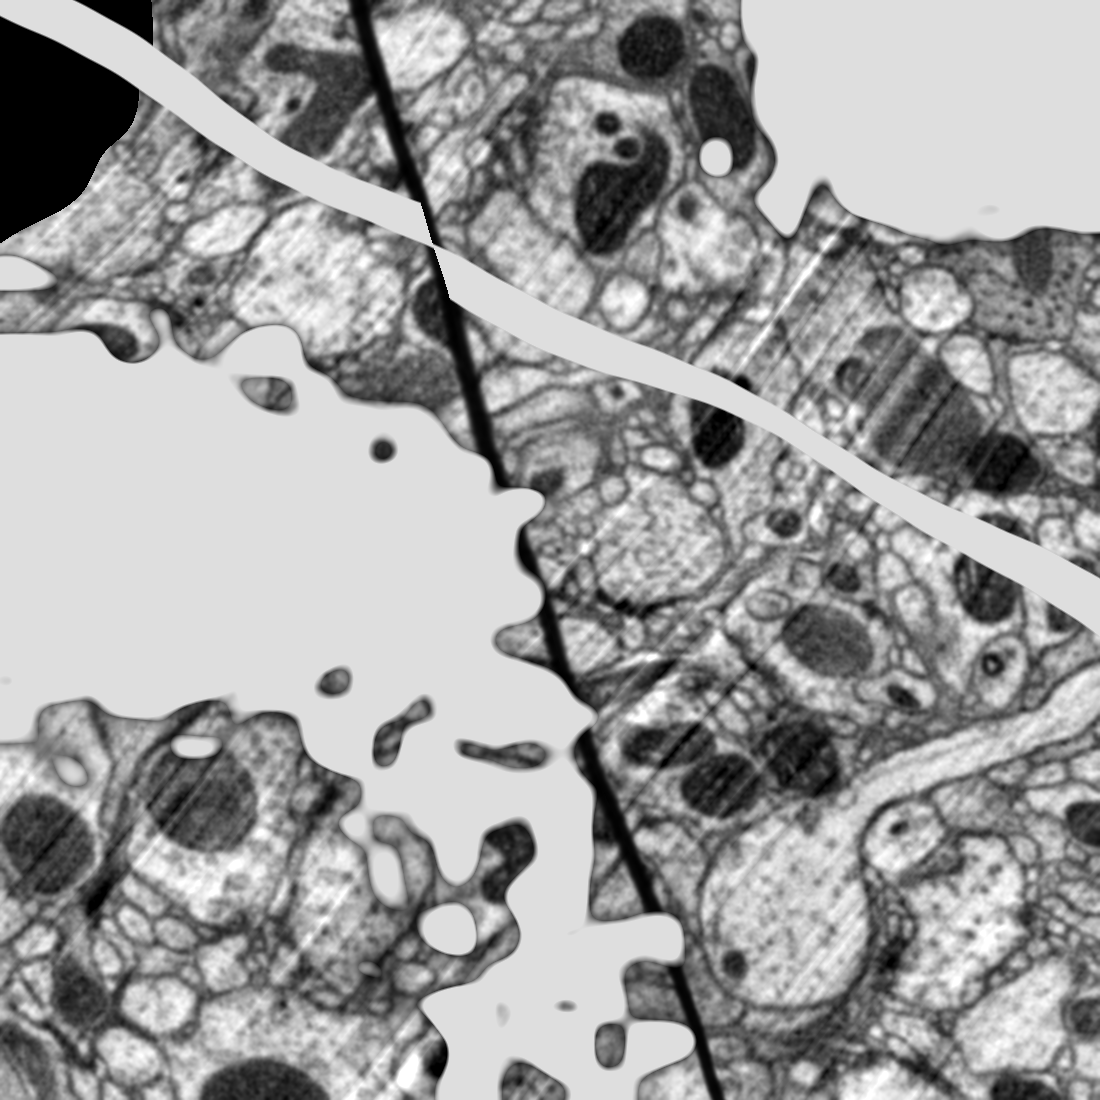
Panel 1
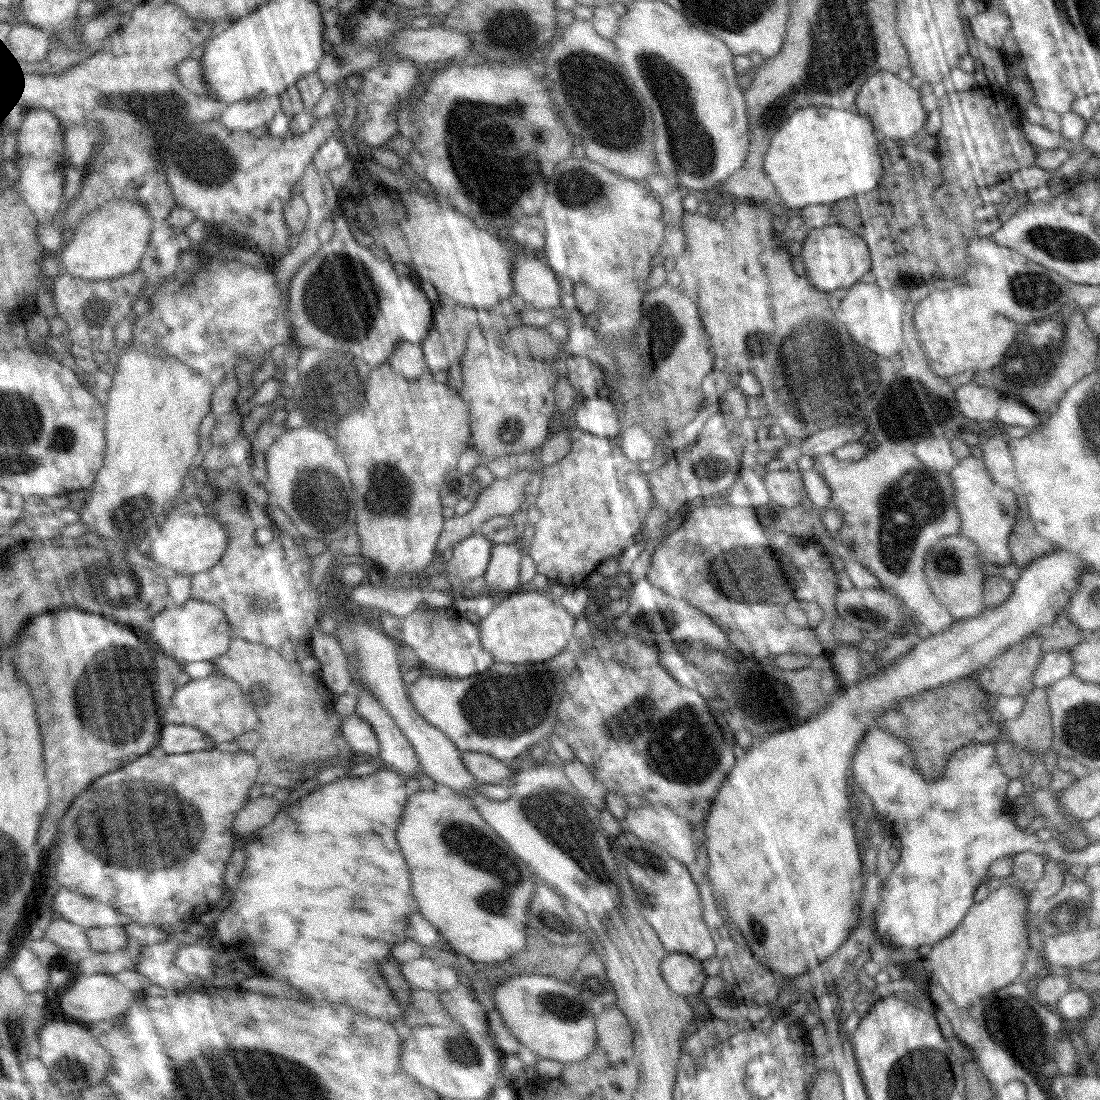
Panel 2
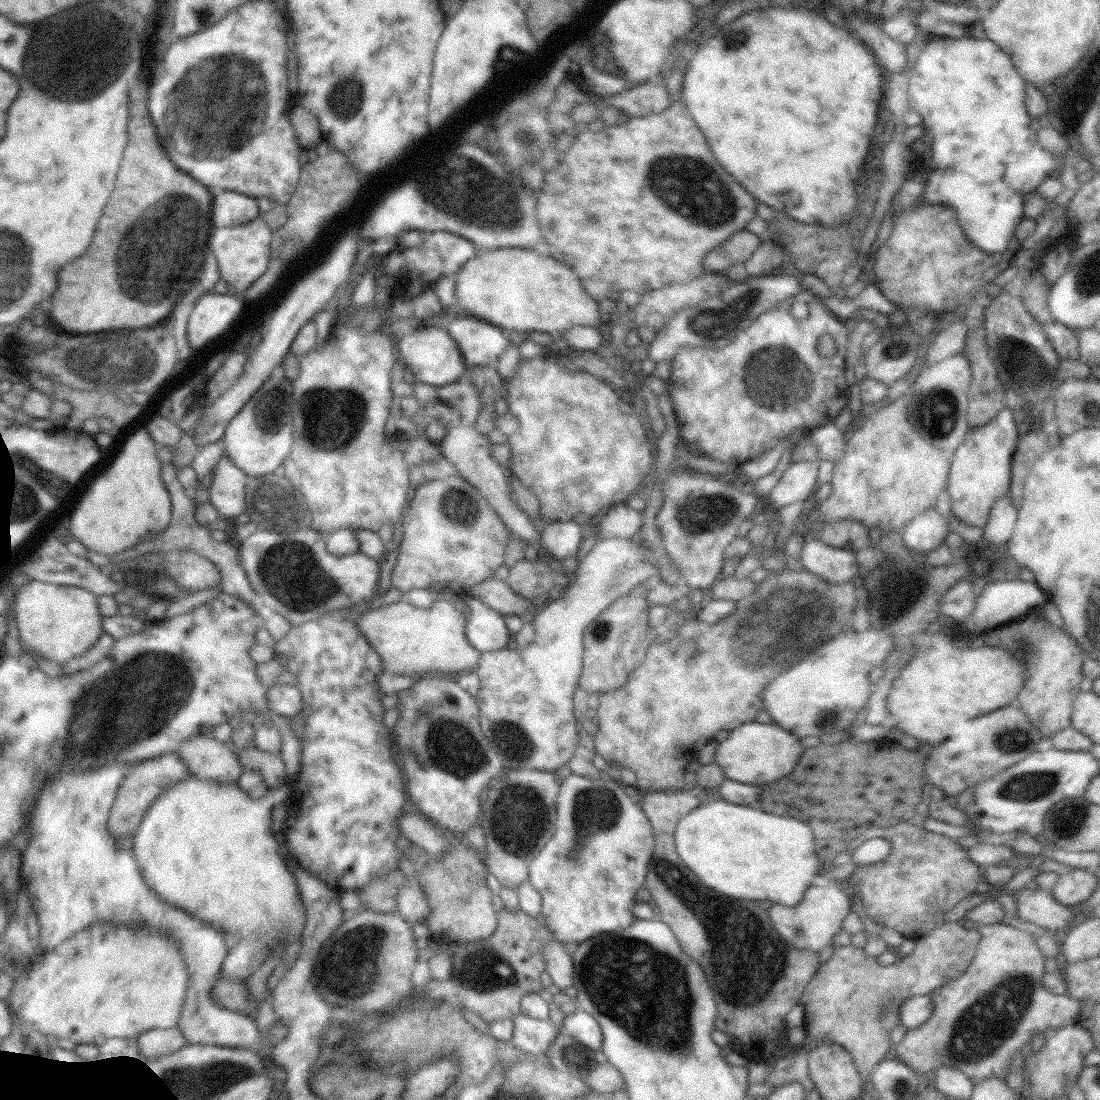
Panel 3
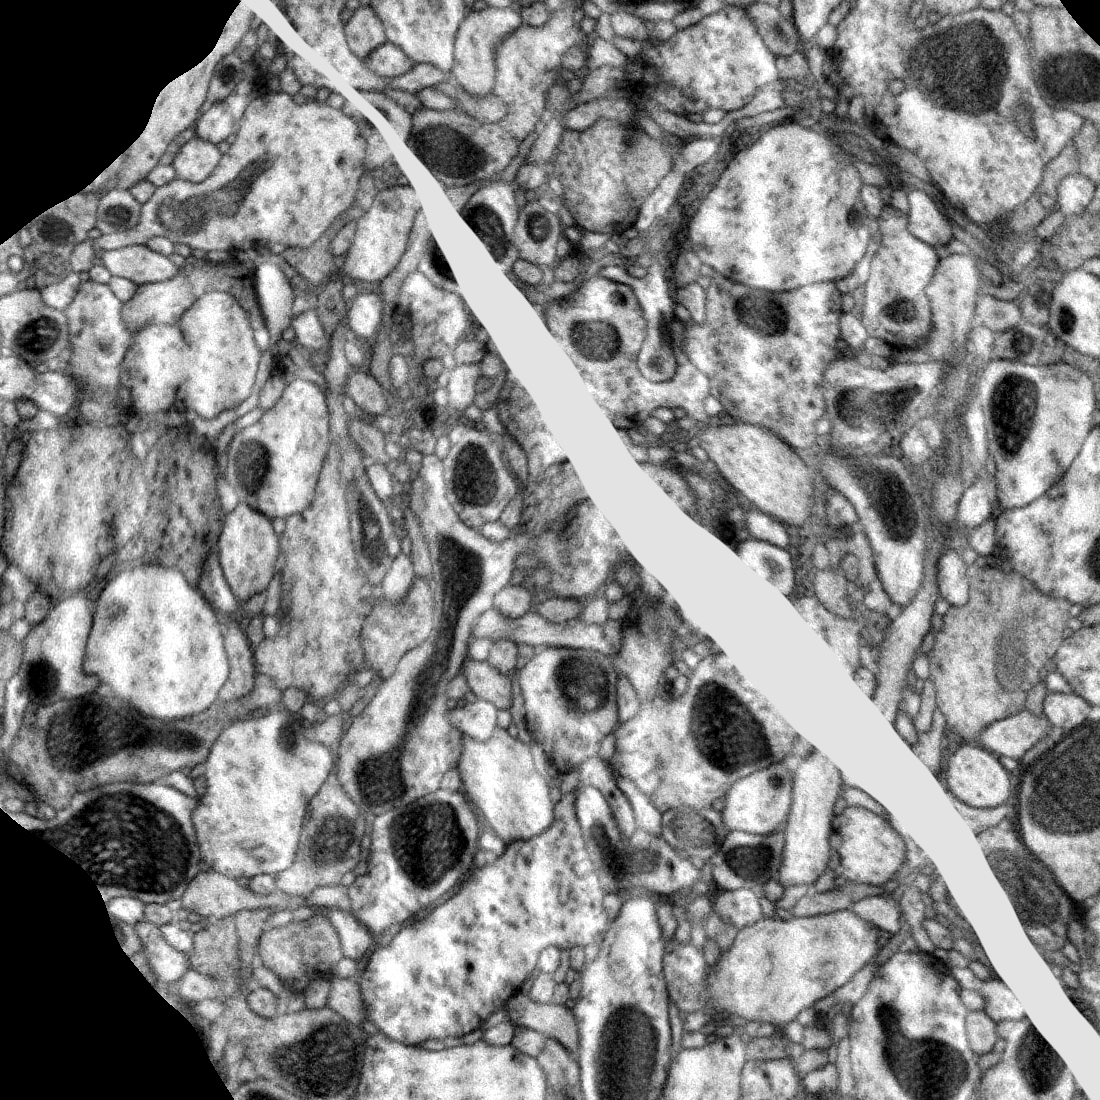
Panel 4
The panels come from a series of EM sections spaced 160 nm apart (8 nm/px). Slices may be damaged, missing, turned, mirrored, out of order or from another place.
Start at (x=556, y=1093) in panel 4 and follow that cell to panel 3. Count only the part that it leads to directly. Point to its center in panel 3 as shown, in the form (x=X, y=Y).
(x=143, y=785)

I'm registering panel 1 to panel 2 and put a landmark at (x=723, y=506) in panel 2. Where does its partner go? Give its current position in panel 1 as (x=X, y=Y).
(x=804, y=563)

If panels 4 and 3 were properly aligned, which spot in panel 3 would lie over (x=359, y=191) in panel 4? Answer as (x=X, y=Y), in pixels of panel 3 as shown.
(x=1042, y=465)

